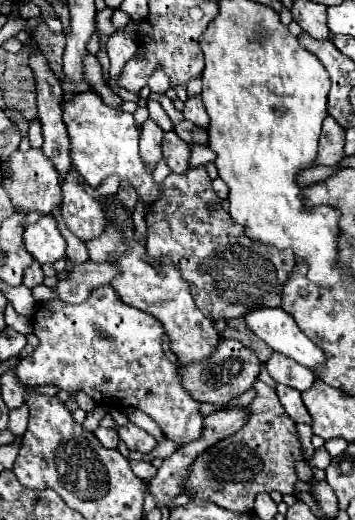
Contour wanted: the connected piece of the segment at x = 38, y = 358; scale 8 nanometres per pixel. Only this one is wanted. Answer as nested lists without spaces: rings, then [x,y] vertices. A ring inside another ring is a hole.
[[[106,285],[106,289],[96,289],[82,305],[70,305],[60,299],[40,303],[32,317],[32,325],[34,335],[40,339],[40,345],[32,351],[32,355],[22,357],[16,365],[16,375],[26,387],[54,385],[68,391],[70,395],[84,391],[88,397],[94,399],[96,405],[100,403],[110,409],[140,409],[160,425],[170,441],[178,445],[186,445],[200,437],[204,415],[200,413],[200,403],[182,385],[178,367],[170,363],[164,355],[162,323],[150,313],[142,313],[140,309],[124,303],[110,285]]]

